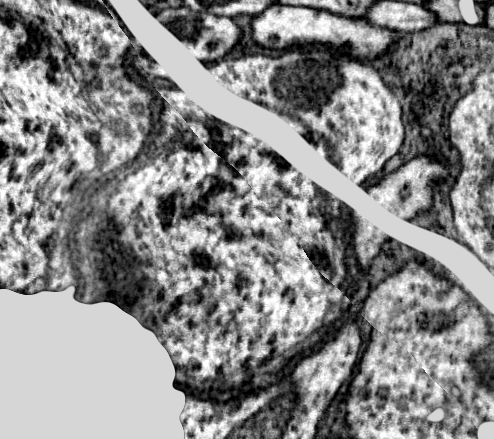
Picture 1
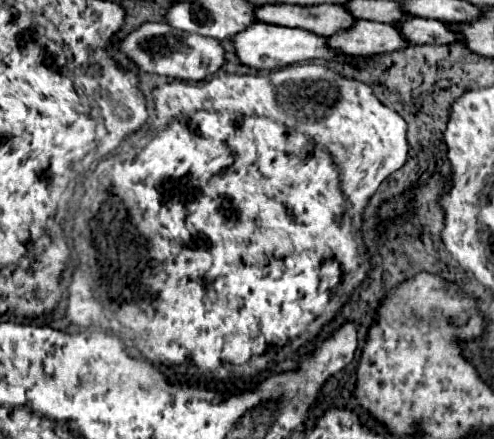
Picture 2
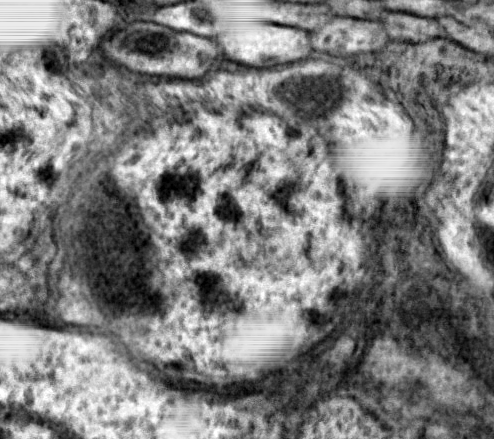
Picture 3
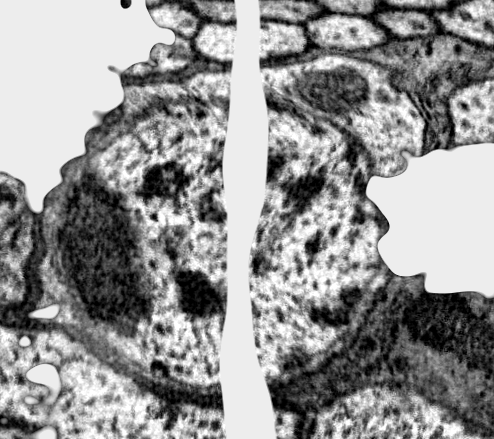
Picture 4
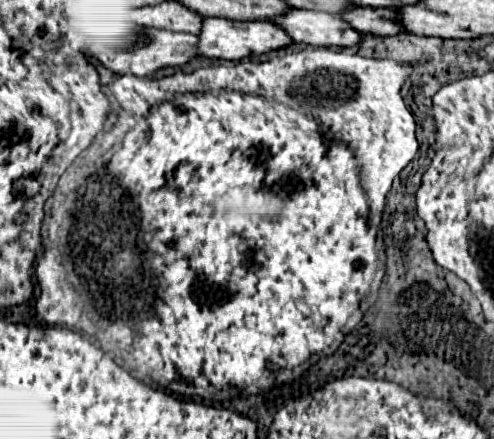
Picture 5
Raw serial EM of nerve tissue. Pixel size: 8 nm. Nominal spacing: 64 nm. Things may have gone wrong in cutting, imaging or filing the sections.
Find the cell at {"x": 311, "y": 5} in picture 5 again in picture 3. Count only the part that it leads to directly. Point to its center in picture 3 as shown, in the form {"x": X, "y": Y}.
{"x": 343, "y": 5}

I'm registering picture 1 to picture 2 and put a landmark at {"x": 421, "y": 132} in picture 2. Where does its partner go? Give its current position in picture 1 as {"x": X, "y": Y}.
{"x": 425, "y": 113}

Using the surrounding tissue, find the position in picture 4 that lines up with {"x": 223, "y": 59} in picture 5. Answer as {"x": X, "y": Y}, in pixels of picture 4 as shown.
{"x": 209, "y": 60}

